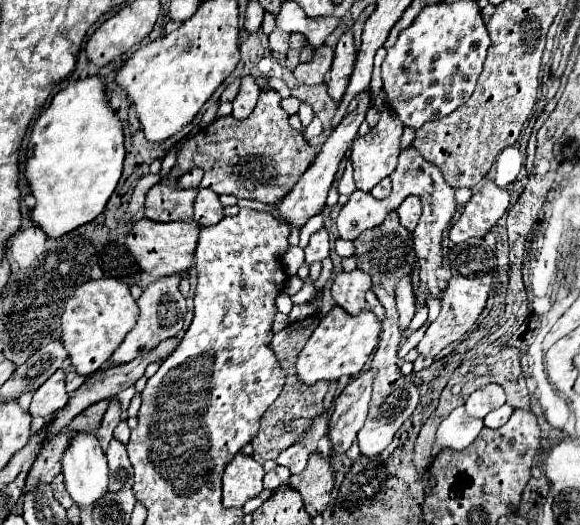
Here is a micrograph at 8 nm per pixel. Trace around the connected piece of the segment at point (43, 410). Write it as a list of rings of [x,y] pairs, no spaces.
[[[57,370],[33,394],[33,400],[31,400],[31,406],[29,406],[29,414],[31,416],[43,416],[43,418],[47,418],[53,412],[61,410],[67,404],[67,400],[69,400],[69,394],[65,390],[65,372]]]

